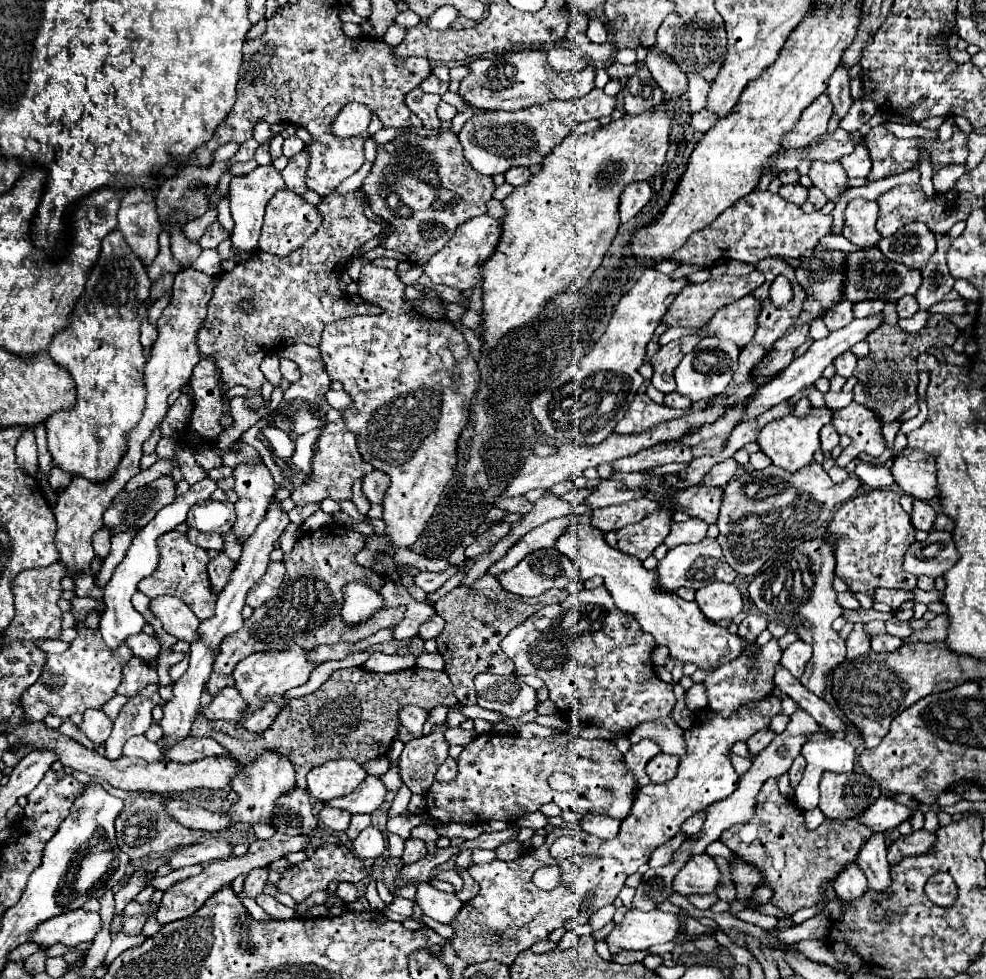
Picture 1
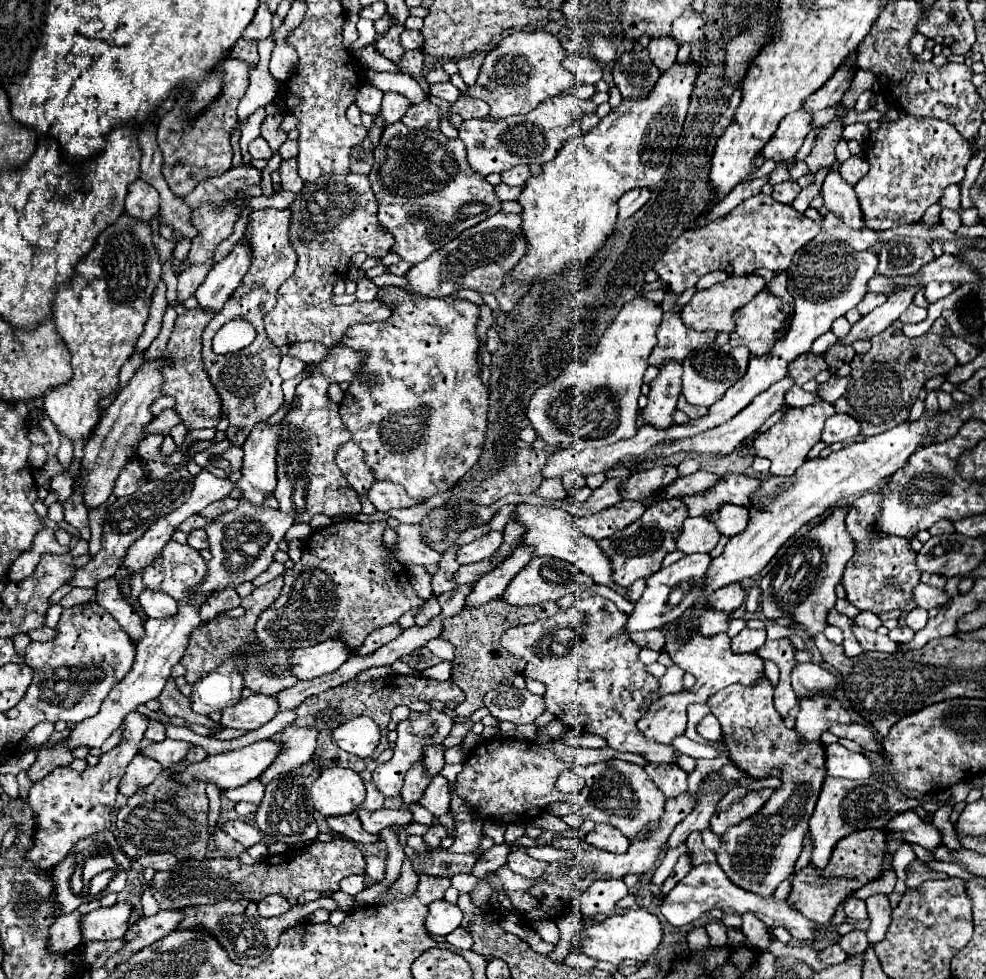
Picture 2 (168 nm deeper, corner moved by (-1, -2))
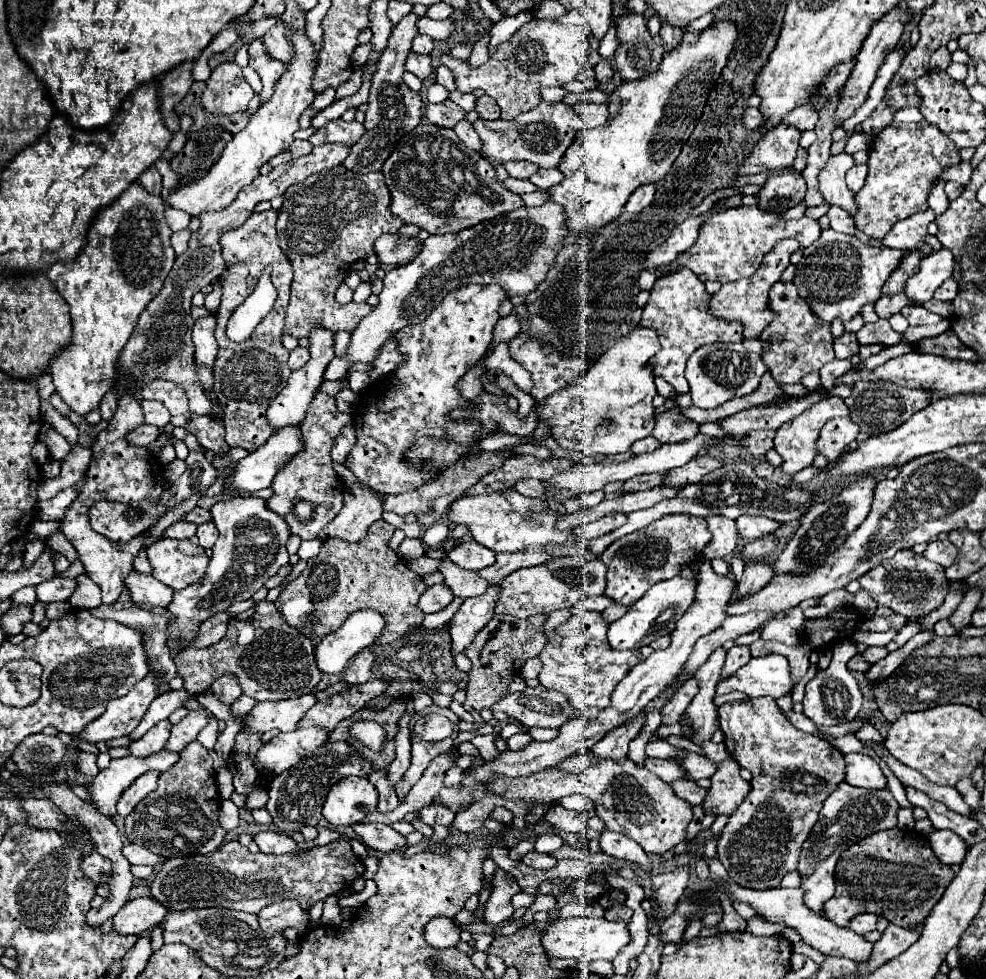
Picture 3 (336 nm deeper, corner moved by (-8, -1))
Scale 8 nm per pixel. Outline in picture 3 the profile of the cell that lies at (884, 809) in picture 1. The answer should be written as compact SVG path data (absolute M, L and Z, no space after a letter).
M935 829L933 831L933 851L941 863L953 865L953 863L963 863L967 845L953 831Z

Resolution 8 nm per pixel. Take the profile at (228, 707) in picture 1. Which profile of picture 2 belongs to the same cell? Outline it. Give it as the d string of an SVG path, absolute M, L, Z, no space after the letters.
M252 694L250 698L242 698L238 704L222 710L220 724L224 728L240 728L240 730L256 730L270 722L280 712L278 700Z

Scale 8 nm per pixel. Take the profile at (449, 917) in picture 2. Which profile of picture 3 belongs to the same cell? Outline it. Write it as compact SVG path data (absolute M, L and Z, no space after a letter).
M435 917L425 927L425 941L437 949L453 947L459 941L461 925L455 919L447 917Z

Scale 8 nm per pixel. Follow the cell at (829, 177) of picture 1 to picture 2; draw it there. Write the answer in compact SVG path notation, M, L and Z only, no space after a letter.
M838 104L838 110L836 110L836 116L824 124L824 128L816 134L816 140L814 140L814 146L806 158L806 164L810 168L812 174L816 174L820 168L832 168L834 162L836 162L836 156L834 156L834 148L836 144L840 142L842 138L842 130L844 130L844 124L842 124L842 104Z

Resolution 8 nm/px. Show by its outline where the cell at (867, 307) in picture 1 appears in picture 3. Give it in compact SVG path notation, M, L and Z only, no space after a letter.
M895 293L895 295L883 295L879 297L873 307L875 307L875 313L881 317L881 319L889 319L893 313L899 313L903 307L907 307L911 301L907 299L907 295L903 293Z

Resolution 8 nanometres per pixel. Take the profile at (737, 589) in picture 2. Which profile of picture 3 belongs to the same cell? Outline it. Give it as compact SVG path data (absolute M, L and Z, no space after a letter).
M755 561L755 563L745 565L743 577L741 577L741 581L737 583L737 597L755 595L757 591L761 591L761 589L773 579L773 575L775 575L775 573L773 573L773 567L767 565L767 563Z

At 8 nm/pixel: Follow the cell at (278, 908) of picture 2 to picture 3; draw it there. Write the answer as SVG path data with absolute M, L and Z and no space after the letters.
M285 899L263 907L263 911L259 913L259 923L261 923L261 929L267 933L267 937L271 937L273 933L283 931L287 927L307 929L311 925L311 917L307 911L299 907L299 903Z

